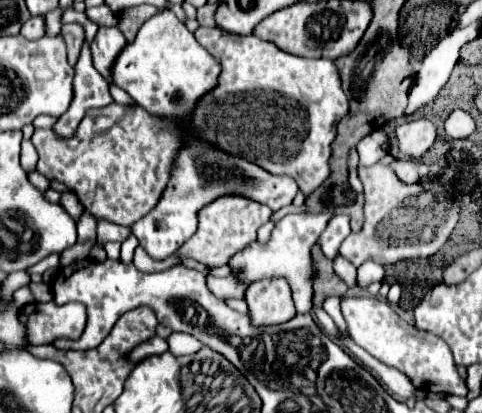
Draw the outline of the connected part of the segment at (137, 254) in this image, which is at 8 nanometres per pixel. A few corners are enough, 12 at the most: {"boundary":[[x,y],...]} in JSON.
{"boundary":[[138,246],[133,261],[144,273],[166,271],[180,265],[180,257],[172,255],[164,261],[154,261]]}

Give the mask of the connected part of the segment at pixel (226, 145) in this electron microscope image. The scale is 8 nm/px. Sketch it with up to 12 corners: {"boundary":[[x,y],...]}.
{"boundary":[[198,27],[194,139],[306,198],[348,113],[328,59]]}

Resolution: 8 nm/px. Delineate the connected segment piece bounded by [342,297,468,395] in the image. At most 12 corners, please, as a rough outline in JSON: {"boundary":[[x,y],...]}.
{"boundary":[[376,297],[342,299],[350,337],[422,391],[466,395],[442,339]]}

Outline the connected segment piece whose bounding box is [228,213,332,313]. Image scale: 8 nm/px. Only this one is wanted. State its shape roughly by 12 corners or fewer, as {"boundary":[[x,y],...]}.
{"boundary":[[288,213],[266,243],[228,267],[246,285],[284,277],[298,313],[312,311],[312,245],[330,213]]}

